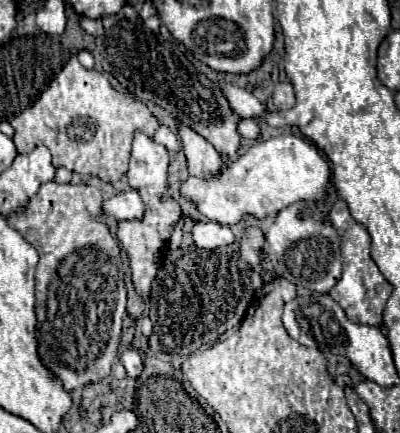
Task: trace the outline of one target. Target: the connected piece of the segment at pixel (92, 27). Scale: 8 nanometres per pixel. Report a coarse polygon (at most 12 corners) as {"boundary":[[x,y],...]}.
{"boundary":[[81,17],[80,25],[92,36],[104,36],[100,18]]}

